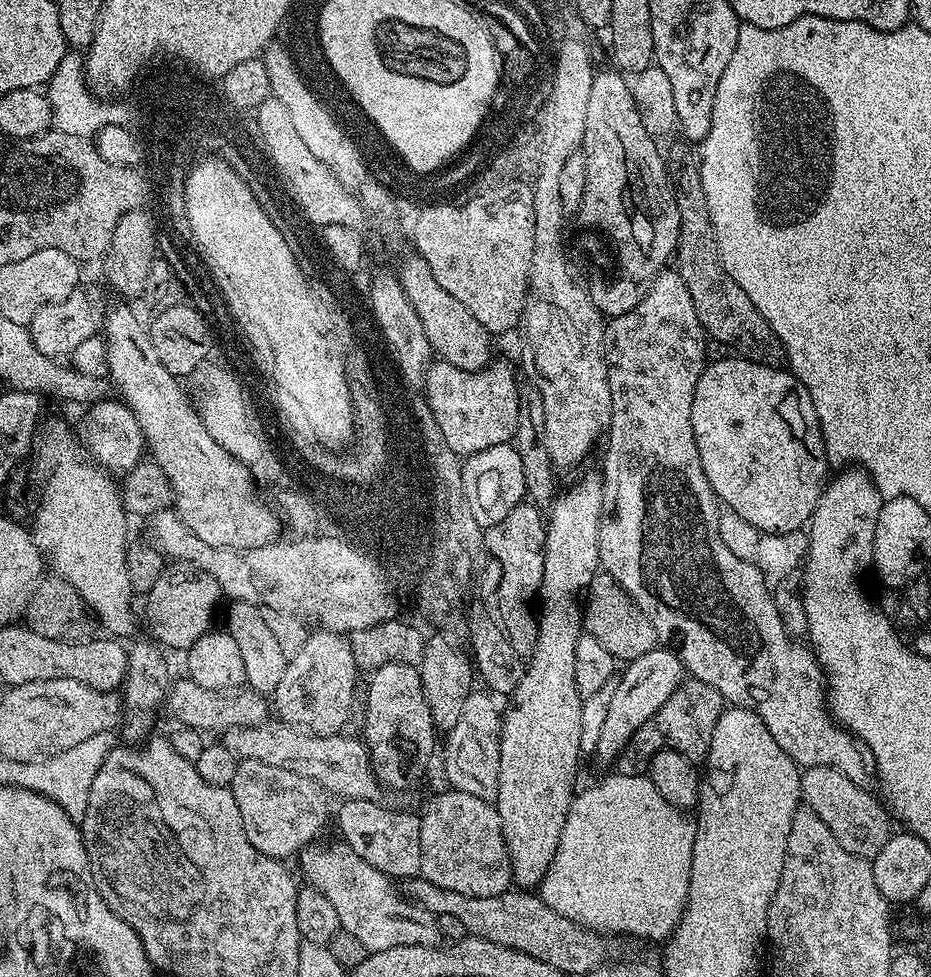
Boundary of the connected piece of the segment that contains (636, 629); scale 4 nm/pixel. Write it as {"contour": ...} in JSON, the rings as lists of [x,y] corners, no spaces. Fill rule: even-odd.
{"contour":[[[603,570],[597,571],[586,589],[586,599],[582,604],[582,628],[587,635],[598,638],[602,647],[610,650],[610,654],[618,662],[631,662],[642,658],[642,654],[646,654],[658,644],[650,618],[642,614],[630,594],[622,590],[618,582],[614,582],[609,572]]]}

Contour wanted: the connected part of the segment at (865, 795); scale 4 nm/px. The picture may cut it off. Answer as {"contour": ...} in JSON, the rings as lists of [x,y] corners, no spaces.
{"contour":[[[830,766],[805,768],[800,773],[800,794],[807,808],[830,826],[830,834],[838,838],[838,846],[842,846],[842,850],[850,850],[850,854],[871,861],[894,835],[894,827],[887,807],[877,797],[876,801],[868,790],[865,785],[855,784],[846,778],[846,774]]]}

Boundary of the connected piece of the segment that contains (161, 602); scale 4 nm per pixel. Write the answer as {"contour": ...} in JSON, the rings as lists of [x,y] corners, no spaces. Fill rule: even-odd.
{"contour":[[[172,562],[162,570],[158,582],[146,594],[148,600],[148,628],[151,639],[165,649],[187,650],[206,633],[213,631],[212,615],[216,603],[222,600],[218,582],[190,562]]]}

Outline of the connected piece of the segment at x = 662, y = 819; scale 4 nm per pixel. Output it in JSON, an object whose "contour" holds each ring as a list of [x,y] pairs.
{"contour":[[[611,774],[605,778],[601,784],[596,784],[593,788],[577,791],[575,793],[570,810],[566,814],[566,826],[562,826],[562,834],[558,838],[558,850],[554,854],[554,862],[550,862],[550,870],[542,878],[538,889],[540,899],[550,906],[550,910],[558,910],[562,918],[570,918],[570,922],[578,922],[584,928],[589,928],[591,932],[607,934],[609,937],[615,936],[637,936],[640,940],[660,940],[667,941],[675,928],[680,925],[680,919],[684,913],[684,907],[688,901],[688,891],[690,890],[690,866],[692,865],[692,851],[694,850],[694,838],[696,830],[691,819],[687,820],[685,813],[681,809],[670,806],[662,794],[654,786],[654,782],[648,780],[647,775],[622,776]]]}

